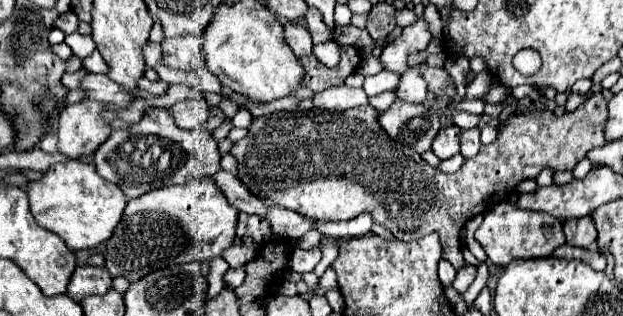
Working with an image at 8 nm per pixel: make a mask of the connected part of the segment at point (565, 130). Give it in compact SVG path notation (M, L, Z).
M593 93L577 111L563 113L561 117L547 109L509 115L507 125L495 143L485 145L473 159L467 159L459 171L447 175L427 165L419 153L387 137L375 117L377 111L371 105L361 105L347 111L325 111L313 107L307 111L275 111L267 117L255 117L247 135L229 151L237 161L237 179L243 181L243 185L255 193L255 197L273 199L279 207L291 209L309 219L347 221L363 211L369 211L375 223L387 227L401 241L415 241L423 235L439 233L443 259L447 259L455 269L461 269L465 265L461 255L461 229L469 219L493 209L493 205L507 199L521 181L535 179L545 167L551 167L553 171L571 171L589 149L607 143L603 137L607 101L601 93Z

